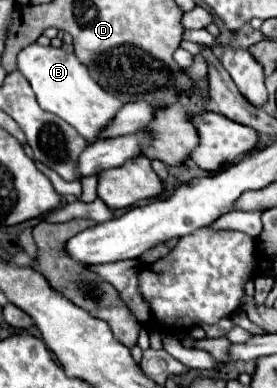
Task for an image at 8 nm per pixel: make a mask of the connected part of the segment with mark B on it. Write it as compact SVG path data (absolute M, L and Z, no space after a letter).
M38 42L28 44L18 52L18 70L30 82L38 104L42 110L52 112L66 120L72 128L80 132L88 142L98 140L100 130L116 116L122 102L112 94L104 92L96 80L88 74L88 68L74 58L72 52L54 46L40 46Z

